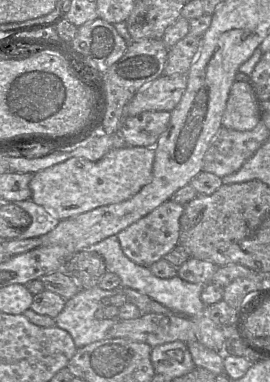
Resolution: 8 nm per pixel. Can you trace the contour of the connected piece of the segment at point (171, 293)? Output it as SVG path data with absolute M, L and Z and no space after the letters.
M116 235L109 236L98 243L90 246L87 251L94 251L100 254L106 265L106 270L115 273L121 279L122 287L135 289L149 296L164 306L168 307L172 313L182 316L201 316L206 305L201 299L201 293L206 284L190 283L181 279L178 275L165 279L155 276L149 269L136 264L130 260L122 251L120 242Z

